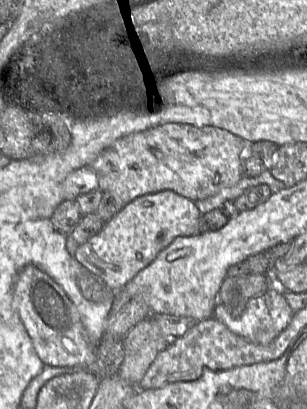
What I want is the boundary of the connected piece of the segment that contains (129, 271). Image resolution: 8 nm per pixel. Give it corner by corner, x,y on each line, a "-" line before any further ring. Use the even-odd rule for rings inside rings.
171,190
137,197
111,218
98,234
79,245
74,259
110,290
117,292
151,264
176,237
198,233
201,216
194,201

